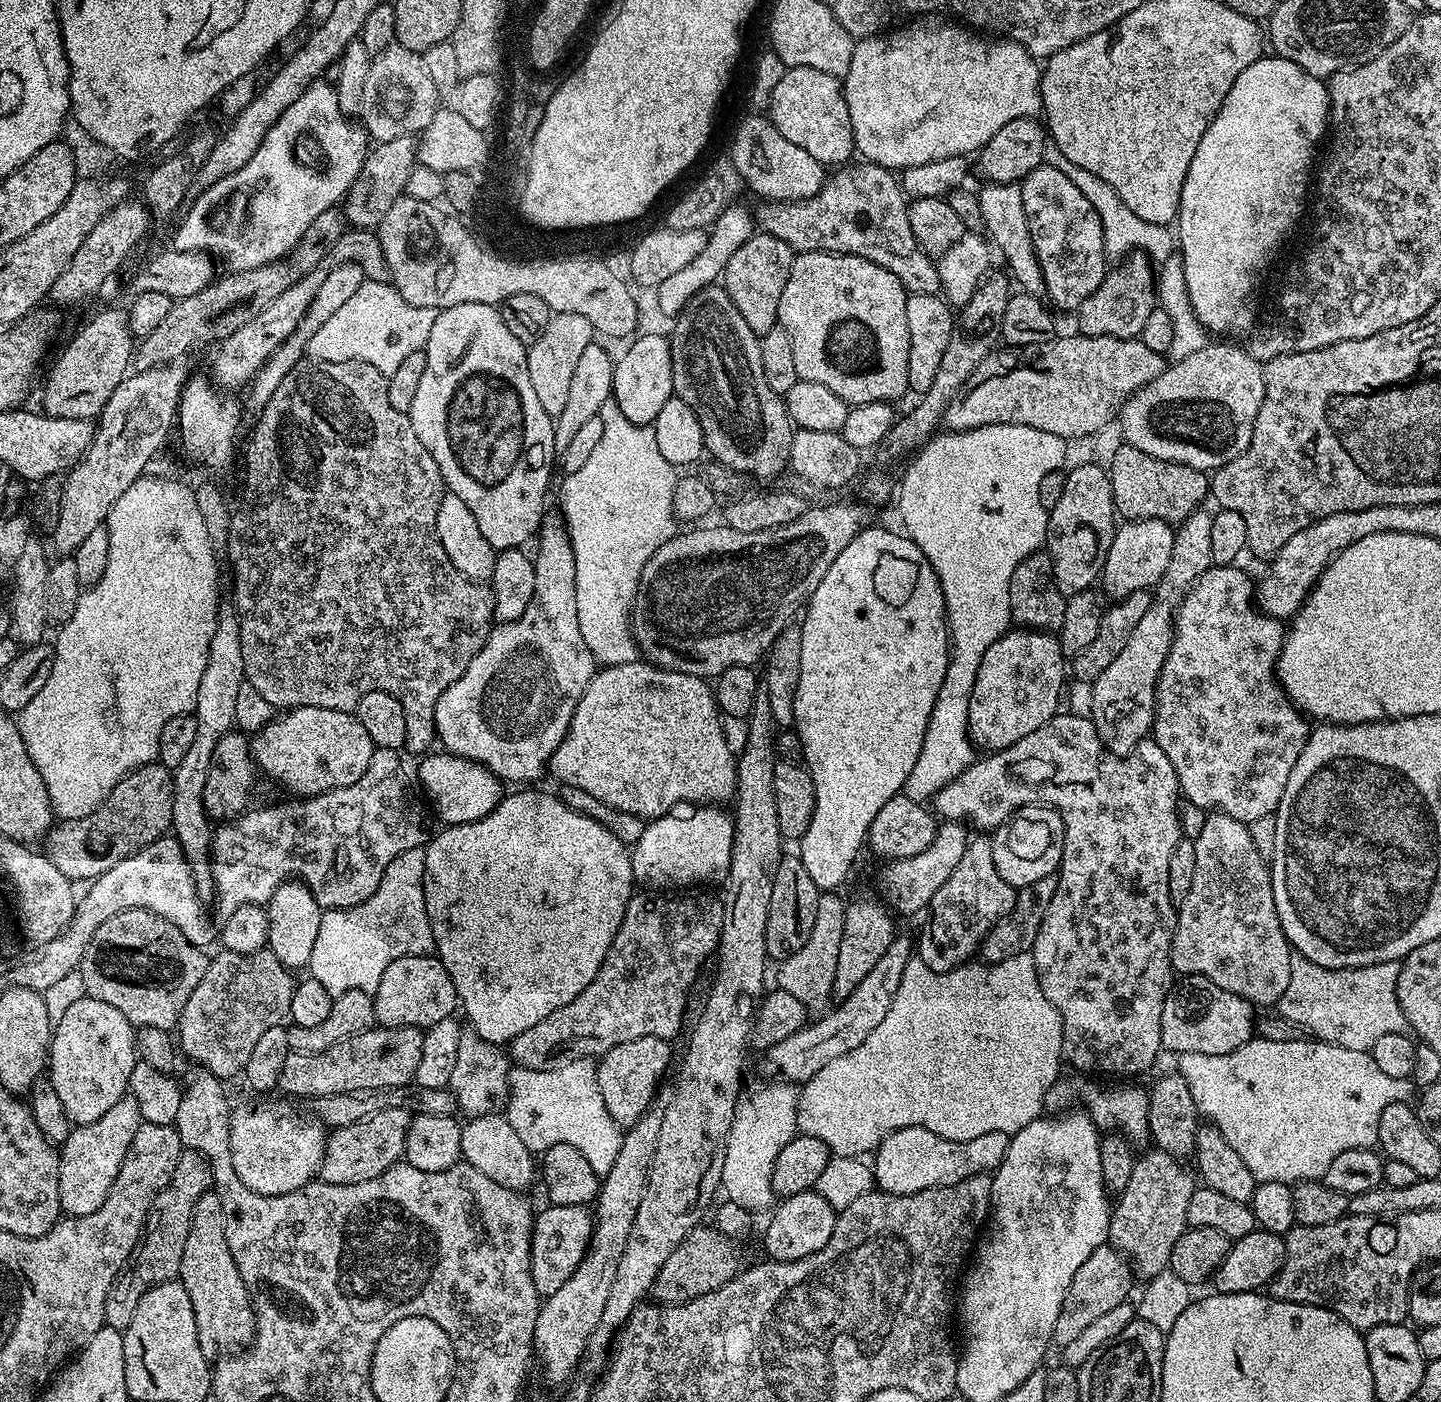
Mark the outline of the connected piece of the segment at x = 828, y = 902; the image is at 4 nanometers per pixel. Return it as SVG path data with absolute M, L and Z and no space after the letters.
M835 891L823 892L819 896L817 917L814 918L813 933L807 939L806 945L797 954L782 960L776 974L777 987L786 990L788 994L798 999L809 1011L823 1011L831 1001L834 971L837 969L838 950L841 946L842 930L845 926L845 910L847 903Z

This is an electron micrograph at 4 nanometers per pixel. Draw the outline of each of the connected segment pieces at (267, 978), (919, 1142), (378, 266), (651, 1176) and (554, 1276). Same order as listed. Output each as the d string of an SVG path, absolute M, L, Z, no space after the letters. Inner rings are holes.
M270 951L217 953L209 959L206 974L194 986L194 994L186 998L178 1025L178 1048L183 1055L185 1052L190 1059L197 1060L203 1071L228 1082L231 1076L239 1077L243 1073L258 1038L270 1026L285 1023L297 981L292 980L293 973Z
M910 1128L899 1133L898 1139L900 1140L896 1144L896 1164L901 1168L900 1176L904 1179L903 1187L910 1192L917 1192L918 1190L926 1190L927 1188L937 1188L937 1186L950 1186L951 1184L957 1184L966 1179L967 1176L978 1176L981 1174L988 1174L995 1170L998 1165L1002 1162L1002 1158L1006 1154L1008 1149L1008 1141L1010 1139L1009 1133L999 1132L998 1134L982 1134L982 1138L974 1138L973 1140L967 1140L964 1144L962 1142L954 1142L953 1140L947 1140L942 1138L938 1134L934 1134L930 1130L925 1128Z
M345 229L341 238L330 246L325 257L318 261L318 266L314 266L314 270L310 270L305 276L299 276L289 288L282 290L282 294L278 294L278 298L274 298L274 302L270 302L270 306L266 306L266 310L254 314L254 318L250 318L250 322L238 326L238 330L234 330L234 334L230 334L215 345L216 353L212 356L211 379L221 389L247 389L251 385L252 379L264 367L264 363L284 345L285 340L296 335L296 330L301 327L322 282L326 282L331 271L338 270L338 266L346 264L360 265L365 277L369 280L384 282L389 279L388 266L386 258L383 257L379 235L375 231L367 229Z
M762 687L758 690L758 694L754 698L754 710L751 716L748 717L748 734L746 736L746 750L742 750L736 757L736 794L734 797L734 805L736 804L736 812L734 811L734 823L736 830L734 832L734 846L732 847L732 857L730 858L730 866L728 867L728 875L723 881L724 896L722 895L722 903L724 906L724 921L722 922L722 930L720 931L720 942L718 945L718 960L720 962L716 966L716 981L708 988L708 997L704 1000L704 1009L700 1012L700 1017L696 1020L696 1025L692 1028L692 1033L688 1036L688 1045L684 1048L684 1057L680 1060L680 1069L676 1072L676 1089L672 1092L672 1097L669 1098L668 1104L663 1105L664 1113L662 1114L662 1126L658 1130L658 1146L654 1146L654 1158L648 1167L648 1181L646 1182L646 1190L642 1194L642 1202L638 1202L638 1214L634 1214L634 1226L630 1226L630 1238L626 1238L626 1250L622 1250L622 1258L618 1258L618 1271L614 1274L614 1283L610 1286L610 1298L606 1298L606 1310L602 1310L602 1318L598 1322L598 1326L594 1330L594 1334L590 1334L588 1346L584 1350L584 1359L582 1368L588 1372L596 1372L595 1374L603 1373L609 1359L610 1349L614 1344L614 1337L623 1328L624 1323L630 1318L630 1314L640 1304L645 1303L646 1297L651 1293L654 1282L658 1278L658 1270L662 1270L662 1262L666 1262L666 1258L670 1258L670 1254L674 1254L674 1250L678 1246L678 1242L682 1242L682 1238L686 1238L686 1234L690 1234L690 1230L694 1230L701 1223L700 1220L704 1216L704 1211L712 1204L712 1199L716 1196L716 1190L721 1187L723 1178L723 1160L726 1158L727 1135L730 1134L731 1123L734 1122L736 1105L742 1099L740 1093L740 1079L744 1076L744 1059L750 1053L750 1037L752 1035L752 1021L756 1014L758 1001L765 995L766 987L764 988L764 964L769 963L768 951L766 950L766 914L770 914L770 894L774 894L774 874L778 874L778 866L780 865L781 856L786 852L786 841L780 835L780 827L778 826L778 805L774 802L774 766L778 762L778 753L774 743L774 725L772 715L770 714L770 698L766 694L766 690Z
M552 1204L535 1213L532 1225L532 1253L530 1254L530 1274L538 1294L542 1298L554 1294L578 1270L592 1240L594 1216L585 1205L558 1206Z

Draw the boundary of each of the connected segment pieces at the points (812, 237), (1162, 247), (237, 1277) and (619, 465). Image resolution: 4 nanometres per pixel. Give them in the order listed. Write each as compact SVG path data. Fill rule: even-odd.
M867 162L849 163L840 166L836 172L825 179L820 192L805 200L789 200L787 202L764 202L761 208L755 209L755 223L760 232L768 232L774 238L786 242L793 253L801 252L836 252L839 256L857 256L866 258L866 262L874 262L882 266L882 270L890 270L898 282L902 282L905 292L937 295L940 292L940 275L936 269L936 260L926 255L914 238L914 230L910 230L908 217L909 201L904 200L904 192L889 169L881 168L878 164Z
M1045 143L1044 163L1054 166L1054 170L1062 170L1062 174L1066 174L1066 178L1070 178L1070 182L1074 182L1074 186L1078 186L1082 194L1086 194L1090 206L1098 210L1098 218L1102 218L1104 227L1104 254L1109 261L1119 262L1139 250L1153 261L1163 262L1174 252L1174 232L1171 227L1138 218L1138 214L1134 214L1134 210L1130 210L1130 206L1126 206L1122 198L1118 198L1118 190L1114 190L1110 182L1102 182L1098 174L1090 174L1090 170L1082 170L1082 166L1070 162L1070 158L1066 158L1066 154L1062 154L1056 144Z
M214 1190L202 1194L202 1198L198 1198L198 1206L194 1206L194 1218L190 1218L190 1234L186 1234L186 1250L182 1250L178 1279L186 1286L186 1294L190 1294L190 1306L194 1306L194 1322L198 1326L198 1342L202 1346L202 1354L209 1362L239 1353L251 1345L252 1339L256 1337L256 1315L250 1294L242 1282L242 1274L238 1274L238 1266L234 1266L230 1246L226 1246L226 1214L222 1214L222 1202Z
M614 402L603 404L599 416L602 418L602 442L594 446L590 459L583 466L563 477L558 512L568 529L568 537L574 550L577 585L597 584L604 588L604 592L600 593L584 590L576 593L578 626L582 630L586 646L591 650L597 665L635 664L638 649L632 638L631 604L636 601L640 575L646 562L650 562L658 546L677 535L678 521L672 515L672 503L678 472L670 462L666 462L666 458L662 458L662 453L658 451L658 441L654 439L654 430L649 425L632 424L630 418L626 418L626 414L622 414L622 410L618 410Z

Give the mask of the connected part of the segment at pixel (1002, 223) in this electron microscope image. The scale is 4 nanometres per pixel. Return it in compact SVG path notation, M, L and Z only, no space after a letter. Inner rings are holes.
M988 182L985 185L984 189L979 189L978 195L982 208L980 221L987 239L994 245L997 253L1000 251L1004 255L1004 260L1008 263L1009 269L1007 268L1007 271L1010 273L1011 279L1017 285L1020 283L1019 287L1023 291L1032 296L1043 297L1046 292L1044 267L1041 266L1039 258L1036 257L1034 242L1030 238L1030 226L1026 222L1026 210L1022 206L1022 190L1019 183L994 184Z

